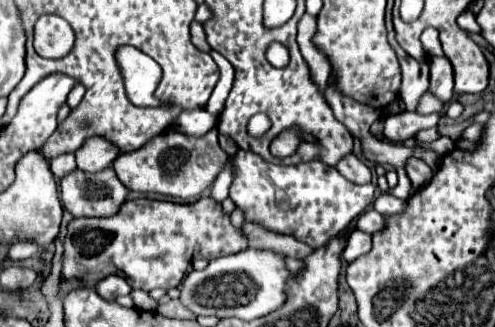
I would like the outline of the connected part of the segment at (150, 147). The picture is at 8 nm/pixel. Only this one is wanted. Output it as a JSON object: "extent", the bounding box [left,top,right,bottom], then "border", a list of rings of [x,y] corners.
{"extent":[112,130,228,200],"border":[[[168,130],[166,134],[160,134],[158,138],[152,138],[146,142],[142,148],[136,152],[120,154],[112,168],[120,182],[134,192],[152,192],[152,194],[162,194],[162,196],[172,196],[172,198],[182,198],[182,200],[194,200],[200,198],[200,194],[210,188],[218,172],[224,168],[228,154],[220,148],[216,130],[202,138],[188,136],[178,130]]]}

